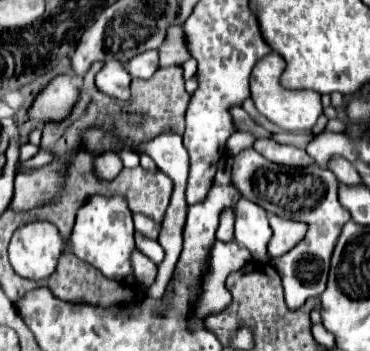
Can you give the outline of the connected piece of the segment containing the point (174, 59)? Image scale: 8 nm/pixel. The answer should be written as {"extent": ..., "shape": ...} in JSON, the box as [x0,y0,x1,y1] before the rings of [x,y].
{"extent":[159,26,189,66],"shape":[[[171,26],[165,34],[165,42],[159,48],[159,66],[181,66],[189,60],[189,52],[185,50],[181,26]]]}

